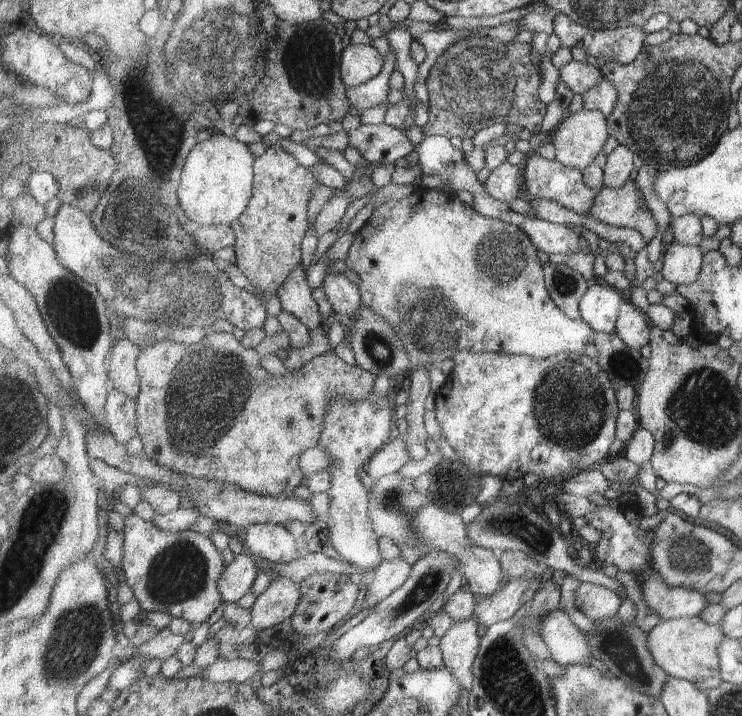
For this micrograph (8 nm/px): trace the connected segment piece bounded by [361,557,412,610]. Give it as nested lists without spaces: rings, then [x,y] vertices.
[[[405,558],[397,560],[382,559],[382,563],[375,570],[375,573],[368,580],[367,598],[361,610],[373,606],[373,602],[380,603],[382,600],[389,598],[393,592],[401,588],[409,578],[412,565]]]

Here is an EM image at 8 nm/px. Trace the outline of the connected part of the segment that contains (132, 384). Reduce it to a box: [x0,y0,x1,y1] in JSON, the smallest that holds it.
[108,335,142,400]

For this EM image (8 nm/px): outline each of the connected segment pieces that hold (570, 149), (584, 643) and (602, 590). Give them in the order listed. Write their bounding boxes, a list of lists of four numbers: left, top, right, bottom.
[[551,108,609,170],[538,608,594,666],[575,581,623,621]]

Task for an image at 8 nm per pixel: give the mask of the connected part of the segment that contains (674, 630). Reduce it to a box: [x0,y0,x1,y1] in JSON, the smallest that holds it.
[649,617,725,692]

